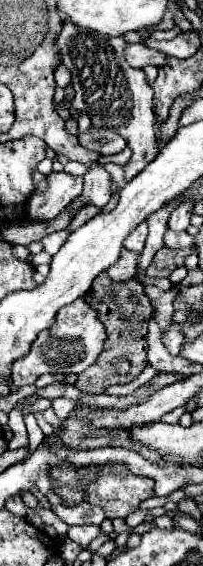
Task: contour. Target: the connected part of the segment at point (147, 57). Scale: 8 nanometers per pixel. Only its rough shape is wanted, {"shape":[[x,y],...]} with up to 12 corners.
{"shape":[[143,42],[127,44],[123,54],[133,68],[163,66],[163,52]]}

